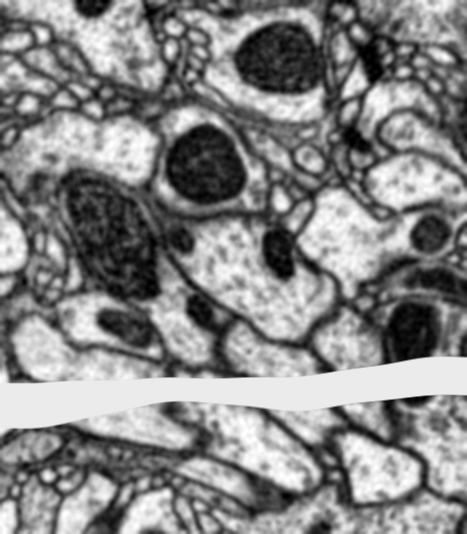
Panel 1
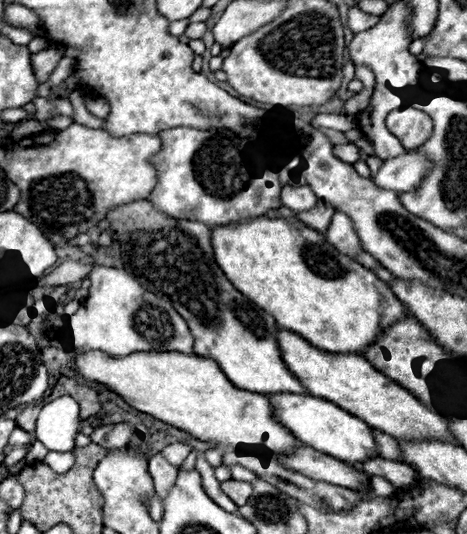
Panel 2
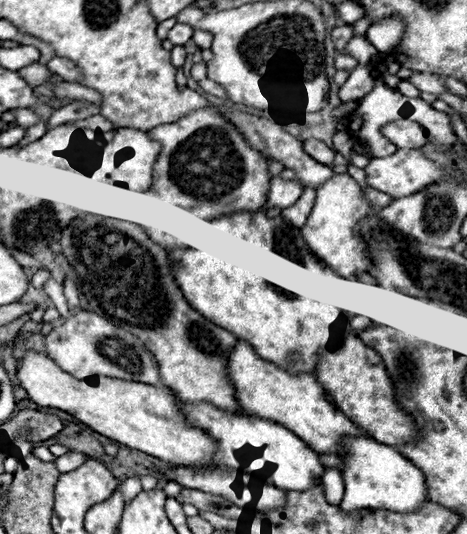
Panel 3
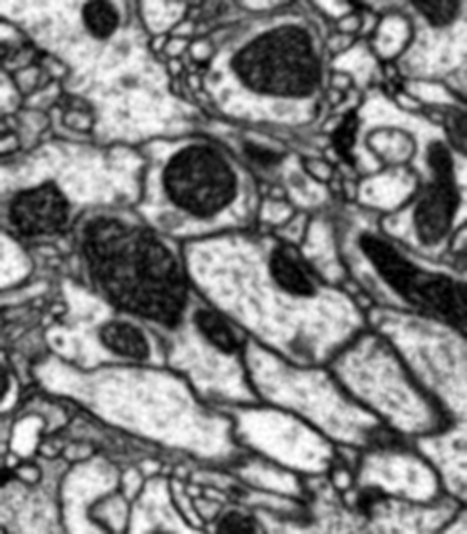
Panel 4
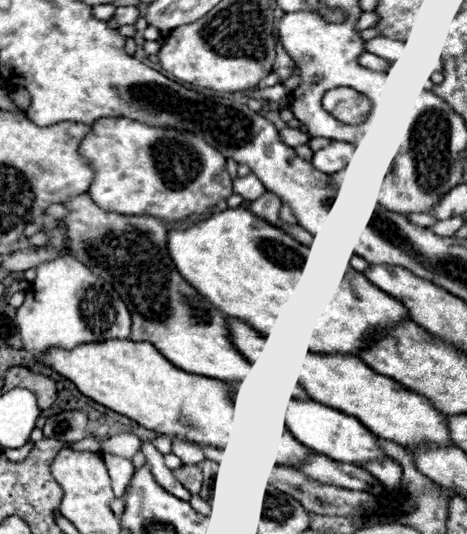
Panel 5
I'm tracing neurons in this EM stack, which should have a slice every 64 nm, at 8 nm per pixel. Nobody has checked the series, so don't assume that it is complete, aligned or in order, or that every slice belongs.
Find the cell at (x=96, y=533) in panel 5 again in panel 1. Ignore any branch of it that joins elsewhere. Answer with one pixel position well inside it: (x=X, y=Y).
(x=96, y=496)

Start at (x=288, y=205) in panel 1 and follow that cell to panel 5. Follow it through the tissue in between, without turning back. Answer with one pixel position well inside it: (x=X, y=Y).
(x=251, y=188)

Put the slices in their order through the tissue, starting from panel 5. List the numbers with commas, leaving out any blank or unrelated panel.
5, 2, 4, 3, 1

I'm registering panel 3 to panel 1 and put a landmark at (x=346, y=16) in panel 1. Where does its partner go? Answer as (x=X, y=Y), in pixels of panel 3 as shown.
(x=350, y=15)

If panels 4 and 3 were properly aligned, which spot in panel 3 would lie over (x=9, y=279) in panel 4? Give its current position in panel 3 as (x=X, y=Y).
(x=4, y=293)

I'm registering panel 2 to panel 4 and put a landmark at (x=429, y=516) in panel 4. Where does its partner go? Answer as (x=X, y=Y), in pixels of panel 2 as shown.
(x=460, y=495)

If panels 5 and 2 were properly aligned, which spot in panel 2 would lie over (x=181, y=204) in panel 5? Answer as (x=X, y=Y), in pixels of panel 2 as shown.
(x=223, y=212)

